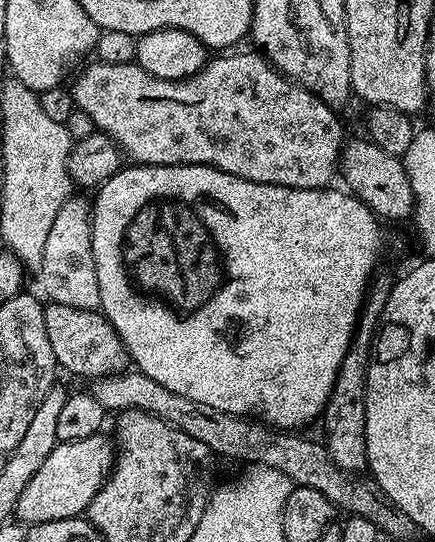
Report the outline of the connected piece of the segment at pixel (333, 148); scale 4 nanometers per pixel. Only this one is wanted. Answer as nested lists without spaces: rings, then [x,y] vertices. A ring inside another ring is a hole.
[[[236,52],[213,57],[197,74],[177,82],[162,80],[158,76],[150,76],[150,72],[146,72],[135,62],[110,64],[96,60],[93,61],[93,66],[85,65],[75,75],[75,78],[77,77],[76,83],[71,83],[70,86],[72,99],[76,101],[77,110],[86,112],[86,116],[90,116],[90,120],[96,125],[99,133],[110,135],[120,145],[120,149],[124,151],[125,155],[133,163],[141,166],[213,166],[222,172],[245,178],[251,182],[269,182],[275,186],[288,186],[291,190],[325,189],[331,183],[328,181],[334,176],[337,177],[340,152],[346,141],[344,130],[340,127],[340,118],[336,115],[339,113],[333,107],[327,106],[319,96],[310,93],[306,88],[302,88],[297,82],[293,82],[285,74],[280,73],[263,54],[259,52],[251,52],[252,54],[232,53]]]

